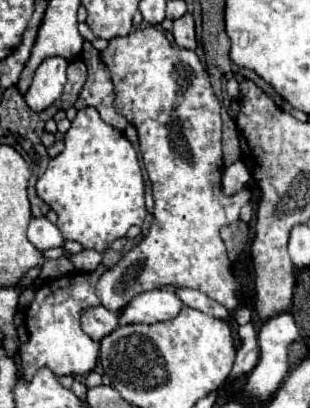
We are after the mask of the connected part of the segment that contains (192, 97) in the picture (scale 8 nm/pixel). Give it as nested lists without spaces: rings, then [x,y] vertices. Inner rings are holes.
[[[148,25],[144,29],[134,29],[126,37],[110,39],[110,45],[100,53],[102,61],[110,67],[114,83],[114,107],[128,119],[138,131],[140,151],[144,167],[152,181],[154,195],[154,221],[148,235],[132,251],[128,251],[112,269],[104,271],[96,285],[96,295],[100,303],[118,313],[134,295],[162,285],[172,287],[192,287],[206,293],[210,299],[224,305],[228,311],[238,307],[238,283],[232,275],[230,259],[226,247],[220,239],[220,227],[238,221],[240,207],[250,201],[250,191],[240,191],[234,197],[222,195],[222,121],[220,103],[208,81],[208,73],[190,49],[180,49],[170,45],[166,33],[160,27]]]

